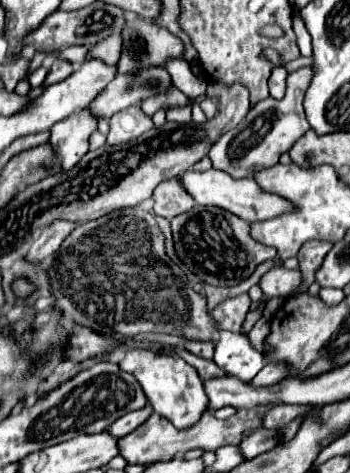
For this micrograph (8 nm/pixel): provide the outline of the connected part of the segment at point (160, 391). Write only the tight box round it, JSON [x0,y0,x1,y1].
[118,349,208,429]

